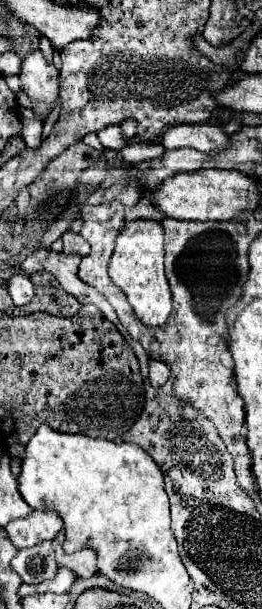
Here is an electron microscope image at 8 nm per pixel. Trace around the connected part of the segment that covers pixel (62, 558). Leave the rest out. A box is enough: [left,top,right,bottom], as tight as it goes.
[52,532,96,578]

